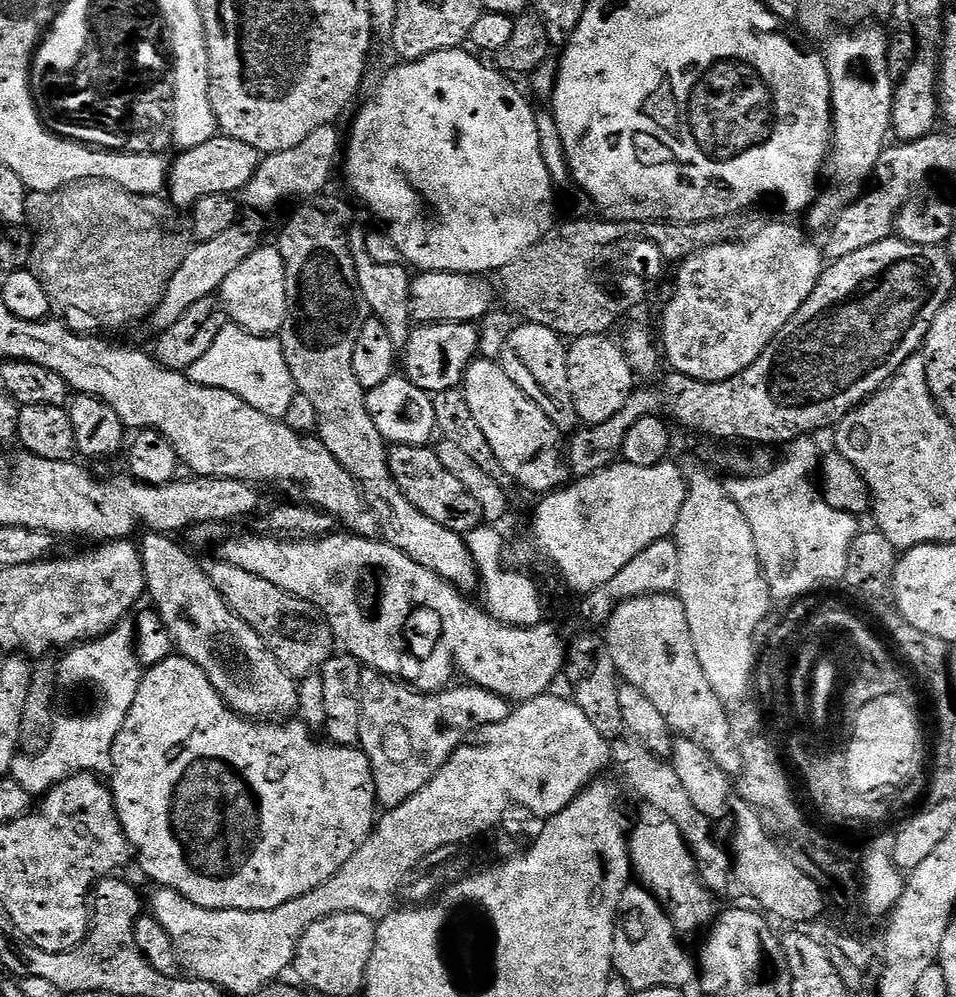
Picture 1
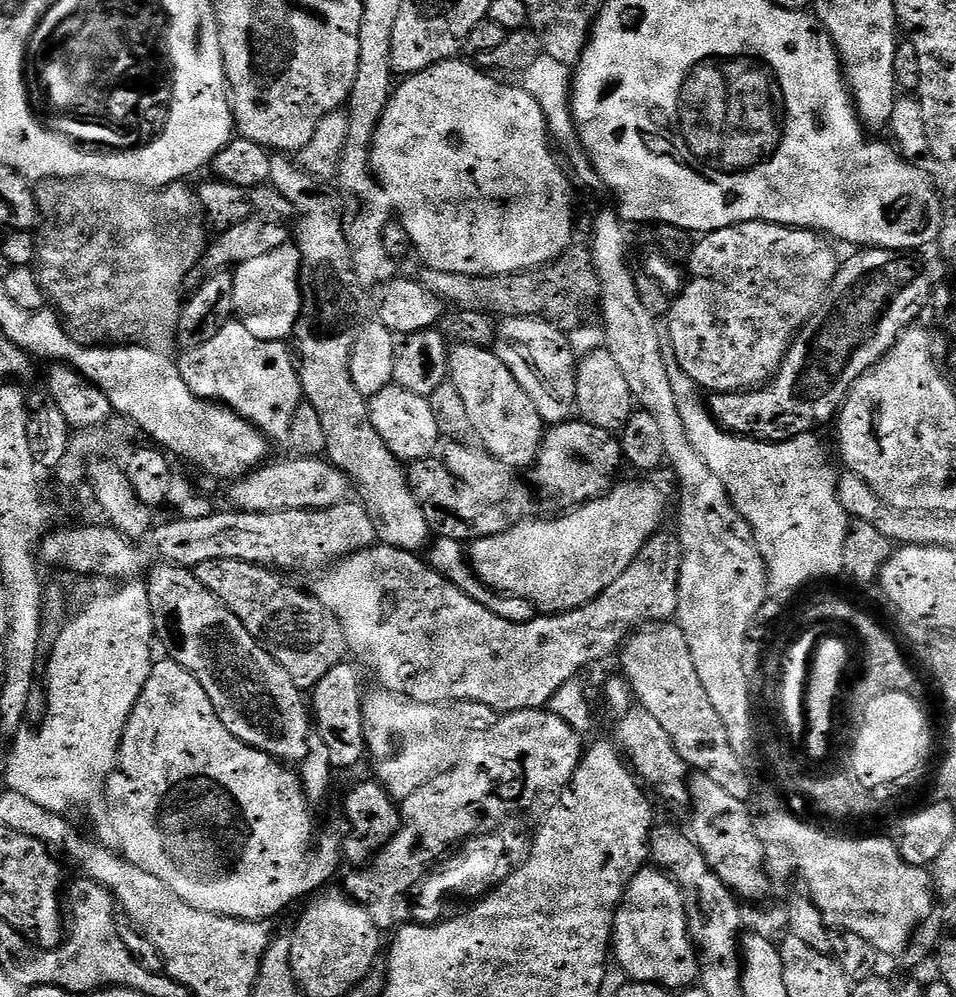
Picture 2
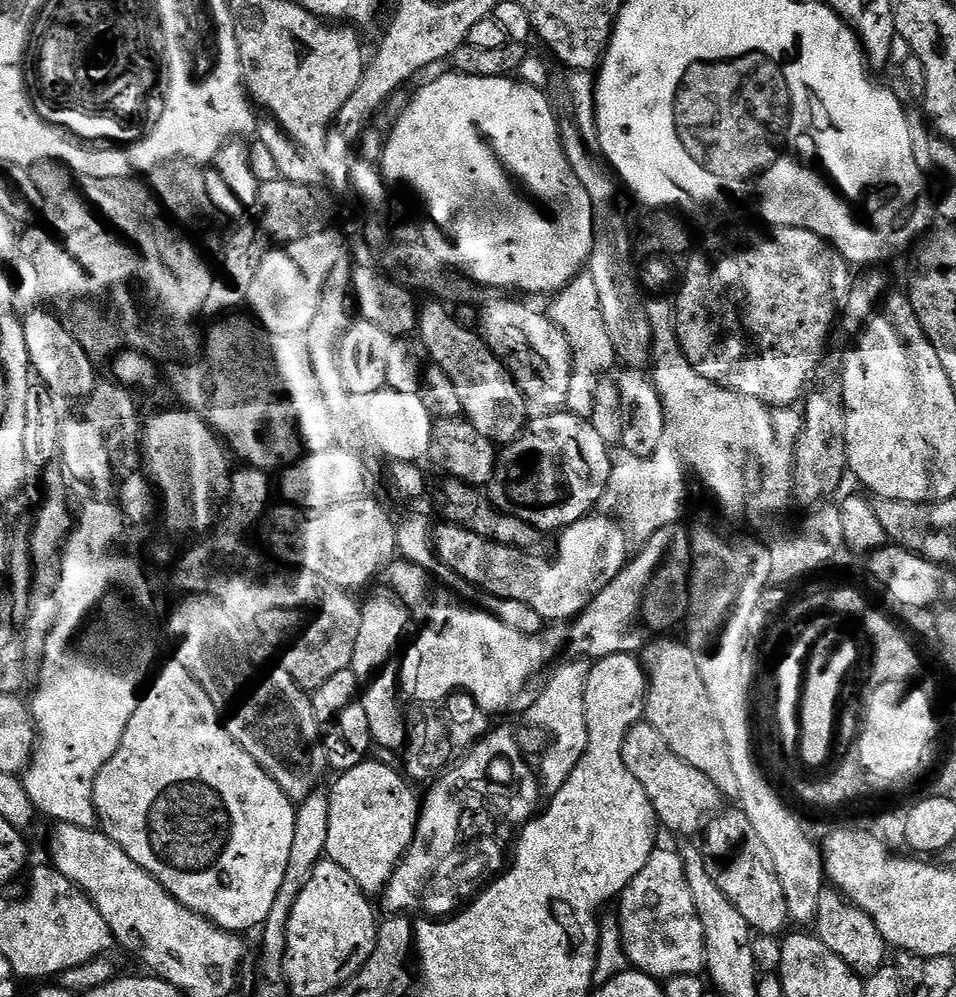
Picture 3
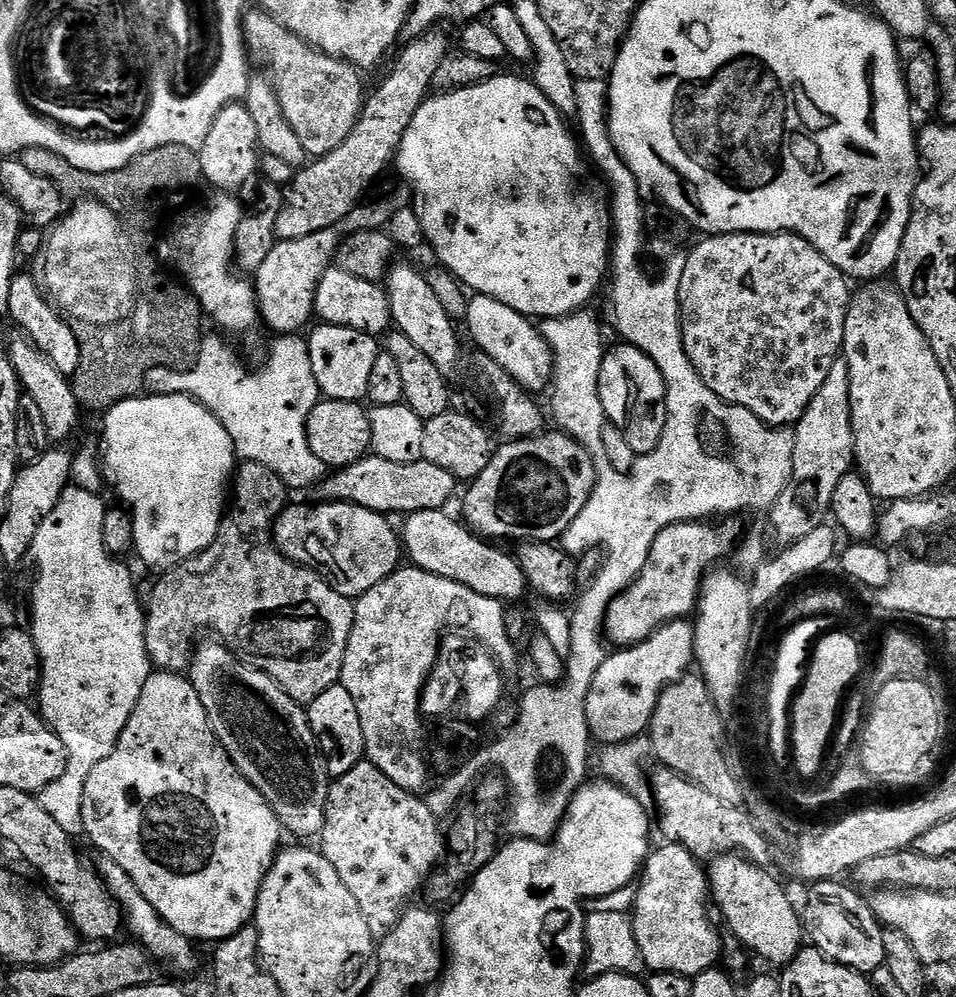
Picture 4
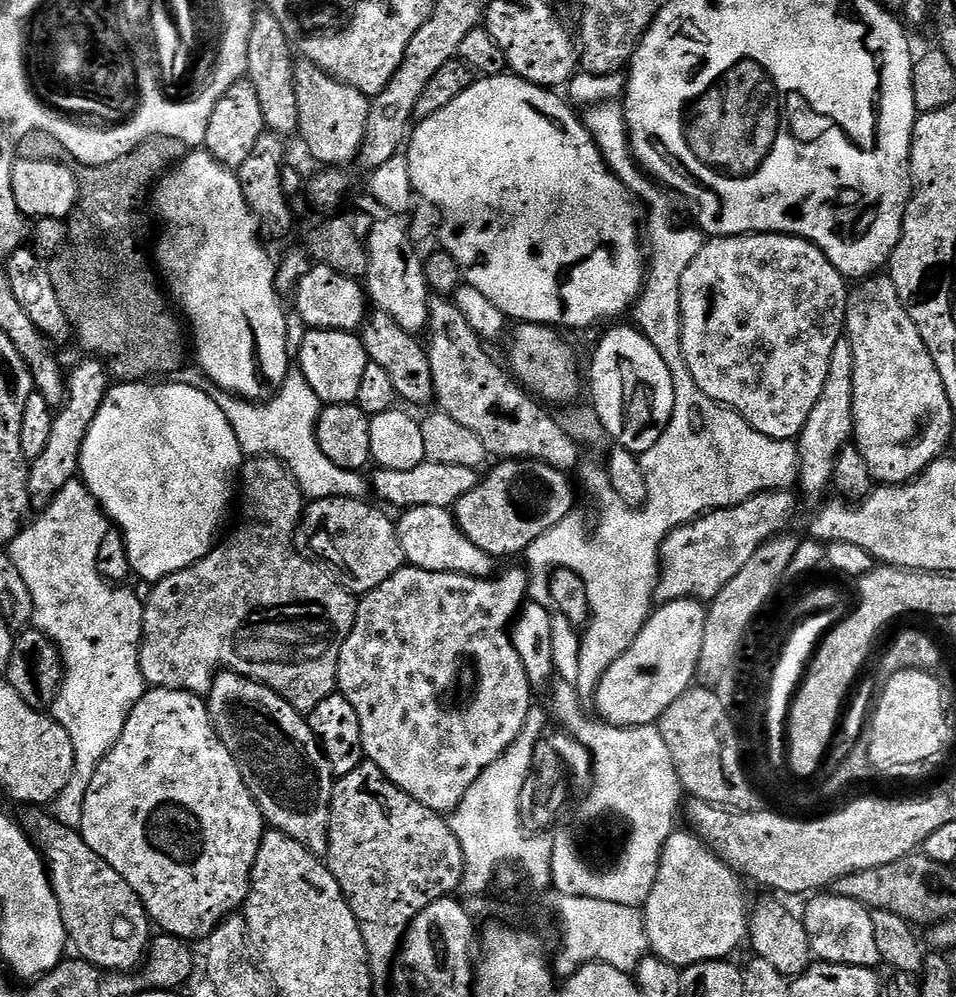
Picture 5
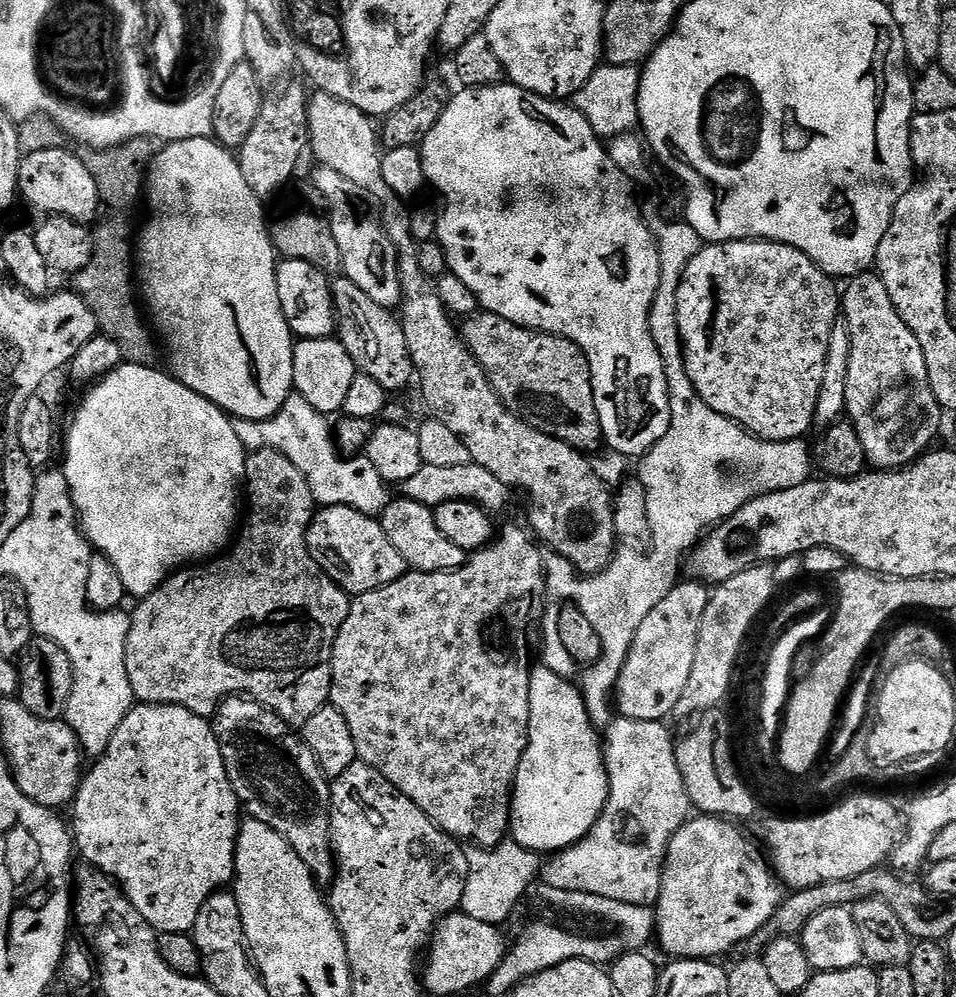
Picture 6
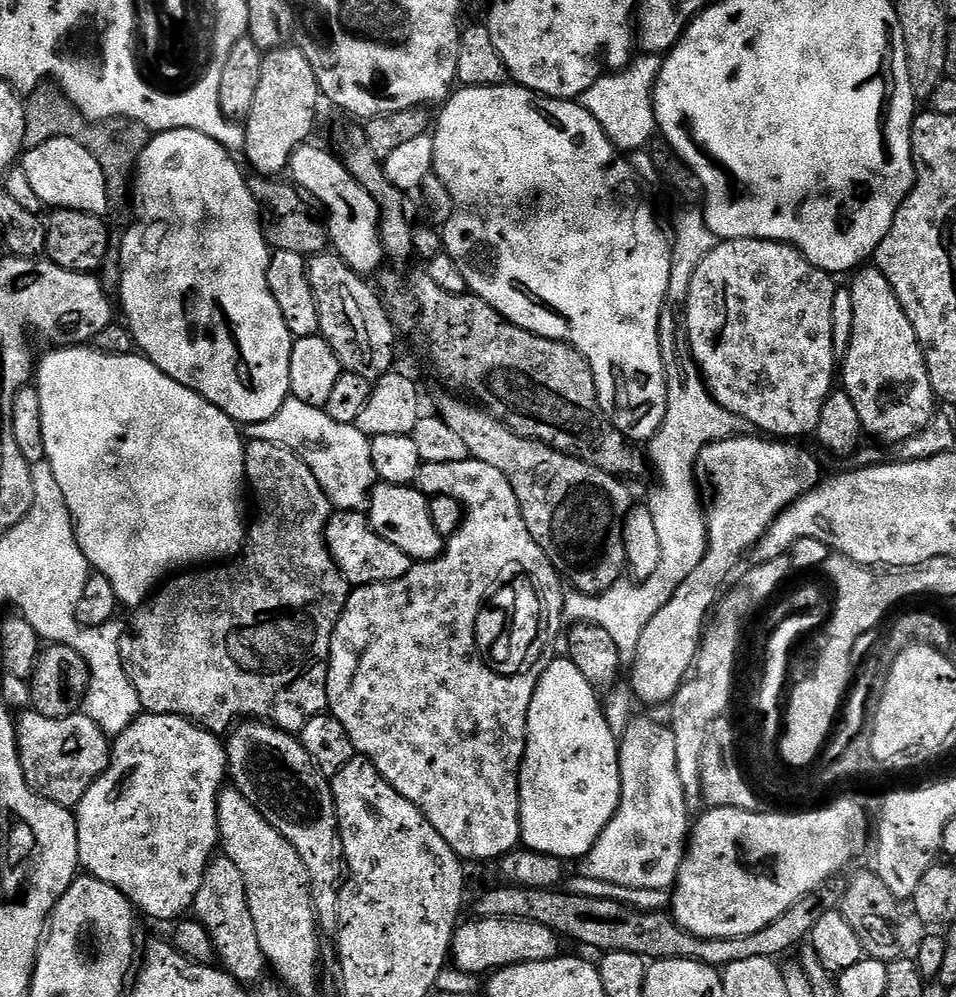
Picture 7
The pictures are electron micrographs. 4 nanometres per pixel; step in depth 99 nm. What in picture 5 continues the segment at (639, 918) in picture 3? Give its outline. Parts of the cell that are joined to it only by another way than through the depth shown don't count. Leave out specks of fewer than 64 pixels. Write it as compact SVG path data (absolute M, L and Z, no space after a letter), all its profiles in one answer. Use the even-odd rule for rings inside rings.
M688 830L680 831L673 831L670 839L664 844L658 876L650 890L650 898L646 898L642 906L642 913L651 955L683 970L692 964L704 964L707 960L728 960L731 952L740 943L745 943L750 904L744 901L745 881L733 872L730 866L719 860L699 836Z

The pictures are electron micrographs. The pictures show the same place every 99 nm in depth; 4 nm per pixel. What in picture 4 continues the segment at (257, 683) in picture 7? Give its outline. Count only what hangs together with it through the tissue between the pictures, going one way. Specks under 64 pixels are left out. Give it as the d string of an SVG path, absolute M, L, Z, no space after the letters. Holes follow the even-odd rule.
M243 461L237 467L234 473L234 492L236 488L236 501L231 501L230 507L227 509L226 515L220 522L220 529L216 535L216 540L206 550L202 550L196 556L192 556L188 560L183 560L181 564L177 564L174 568L169 568L163 573L164 576L152 588L152 597L146 600L146 615L144 617L144 633L146 634L146 650L148 658L153 665L161 672L178 672L183 673L186 668L186 654L193 651L194 645L197 643L199 632L204 632L209 628L209 633L215 634L229 648L235 650L241 657L251 658L253 661L259 662L265 669L270 678L274 678L286 690L286 694L290 694L290 698L294 698L302 706L307 706L314 702L314 698L318 698L318 694L326 694L326 690L330 690L335 684L340 683L340 671L342 670L342 658L346 658L346 642L350 642L350 630L354 626L354 610L355 603L349 597L338 594L338 590L329 581L325 580L320 573L315 572L313 568L303 568L300 564L295 564L293 560L287 560L274 543L274 533L276 531L276 520L284 512L290 503L290 489L285 484L284 479L278 474L274 474L274 470L270 470L270 466L262 466L258 462Z

